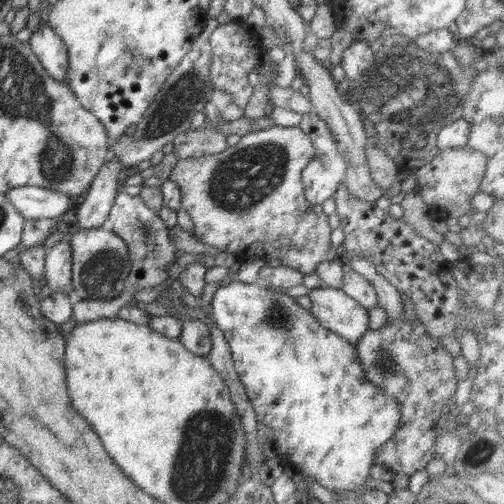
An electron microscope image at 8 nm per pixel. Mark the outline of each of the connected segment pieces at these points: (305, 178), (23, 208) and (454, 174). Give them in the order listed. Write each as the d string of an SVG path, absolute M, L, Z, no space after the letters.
M312 111L310 114L302 115L299 128L307 134L316 148L316 157L301 172L304 196L310 205L322 206L326 200L333 198L336 189L342 183L345 184L345 172L348 165L341 153L338 153L338 143L334 140L334 135L330 133L326 121L319 118L316 112Z
M11 188L5 196L24 219L55 219L64 215L74 204L63 192L47 188Z
M448 148L441 150L429 163L419 166L414 171L416 186L430 209L430 216L440 219L462 219L473 210L472 197L479 192L480 180L484 178L486 156L470 148Z

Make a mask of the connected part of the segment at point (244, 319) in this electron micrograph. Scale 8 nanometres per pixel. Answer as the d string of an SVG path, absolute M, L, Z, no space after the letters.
M232 281L228 285L218 288L211 295L213 295L213 299L210 316L212 316L217 327L223 331L226 342L229 344L234 368L252 403L257 420L260 424L274 430L273 444L282 463L294 464L298 472L302 471L306 476L310 476L310 478L313 478L328 490L338 494L354 491L359 486L367 486L371 482L369 474L371 464L375 463L375 452L394 436L396 428L400 424L401 412L400 405L396 402L394 395L390 398L390 395L382 394L383 390L380 390L375 384L371 383L371 380L367 379L367 376L364 376L364 369L359 368L359 363L357 363L358 354L355 346L335 332L324 328L309 310L298 305L296 298L282 293L281 290L276 291L275 289L273 291L273 288L268 288L268 286L261 285L259 282L248 284L242 281Z

